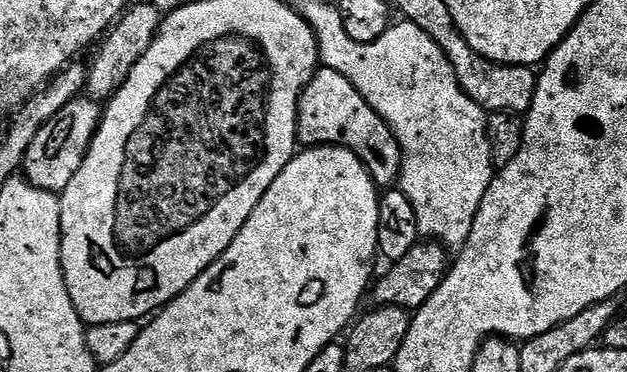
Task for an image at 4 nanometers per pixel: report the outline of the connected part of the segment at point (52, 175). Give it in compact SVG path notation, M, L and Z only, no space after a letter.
M79 98L68 102L68 106L64 106L60 114L56 114L56 118L45 124L36 138L32 138L32 146L28 146L24 165L25 179L38 188L61 193L68 182L72 182L76 170L80 170L92 138L98 132L103 111L103 105L93 98Z

